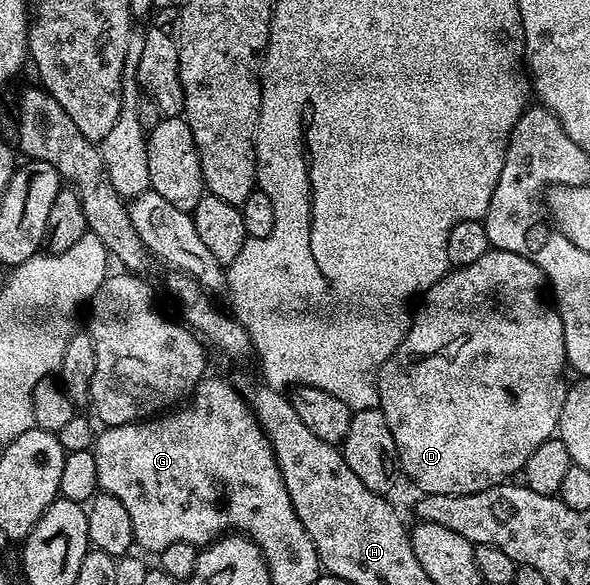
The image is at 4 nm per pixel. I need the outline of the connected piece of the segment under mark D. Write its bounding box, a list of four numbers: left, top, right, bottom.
[377,248,567,496]

